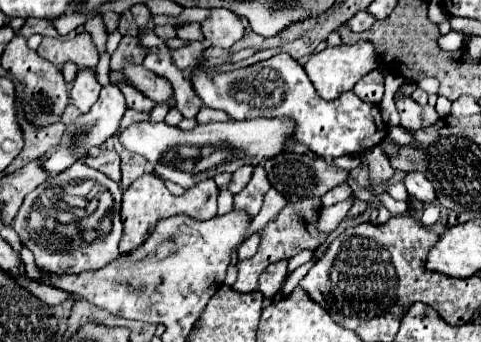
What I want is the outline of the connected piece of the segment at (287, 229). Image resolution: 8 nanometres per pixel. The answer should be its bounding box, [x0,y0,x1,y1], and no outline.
[233,199,325,293]

